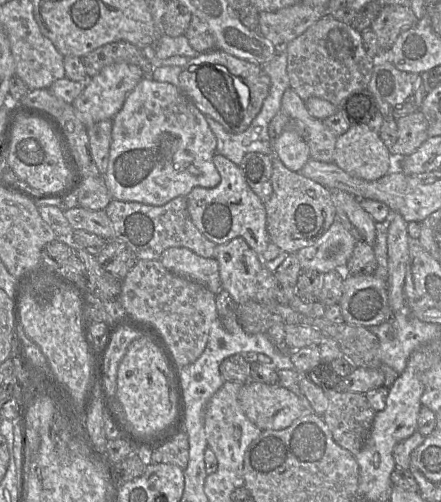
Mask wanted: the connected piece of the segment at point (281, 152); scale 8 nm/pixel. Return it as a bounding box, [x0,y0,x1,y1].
[273,128,310,172]

